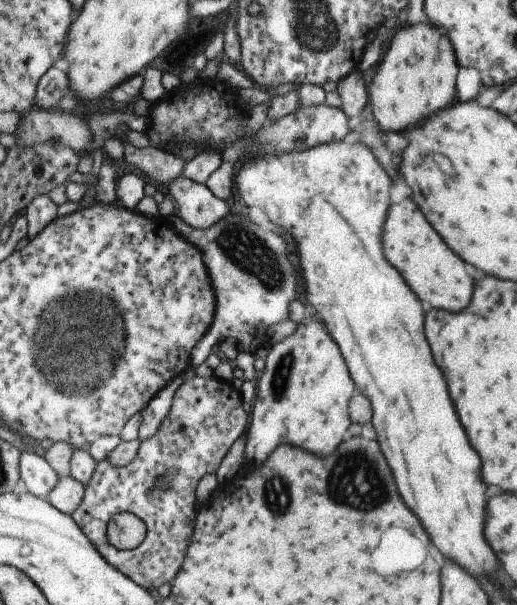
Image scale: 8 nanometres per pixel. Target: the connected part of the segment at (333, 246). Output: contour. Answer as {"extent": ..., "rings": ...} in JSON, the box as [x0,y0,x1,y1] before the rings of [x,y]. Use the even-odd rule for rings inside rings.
{"extent":[233,141,499,581],"rings":[[[331,141],[325,144],[315,145],[314,147],[302,148],[298,153],[285,153],[284,151],[274,151],[273,153],[256,153],[255,157],[245,157],[243,161],[239,161],[235,164],[233,171],[233,180],[235,179],[235,188],[237,188],[238,196],[245,202],[247,206],[251,208],[260,208],[265,216],[269,219],[269,222],[277,224],[279,228],[283,228],[293,240],[295,240],[295,246],[297,246],[297,254],[299,254],[299,264],[301,264],[301,278],[303,278],[303,284],[305,284],[305,298],[307,302],[311,304],[309,308],[314,313],[317,312],[321,316],[321,320],[325,322],[327,326],[327,332],[329,336],[335,340],[335,344],[338,346],[340,355],[345,361],[347,370],[349,370],[349,376],[355,388],[365,394],[371,402],[371,424],[375,428],[375,434],[377,434],[377,442],[379,442],[379,448],[393,472],[393,478],[395,478],[395,484],[397,484],[397,490],[399,490],[399,496],[403,498],[403,502],[407,504],[407,508],[411,508],[411,512],[415,512],[415,516],[419,518],[419,522],[423,524],[423,530],[427,532],[427,536],[431,538],[433,546],[439,550],[439,554],[445,558],[445,560],[455,560],[455,564],[459,564],[469,576],[473,578],[479,578],[483,576],[485,580],[489,581],[489,578],[499,578],[499,572],[497,572],[497,566],[495,566],[495,558],[491,548],[487,548],[485,540],[483,540],[483,514],[485,514],[485,484],[479,480],[479,456],[475,456],[475,450],[467,444],[467,438],[463,434],[463,428],[459,426],[459,420],[457,420],[457,414],[453,410],[453,404],[449,400],[449,394],[447,394],[447,388],[445,388],[445,382],[443,382],[443,376],[439,372],[439,368],[433,364],[433,358],[431,358],[431,352],[429,352],[429,346],[425,346],[425,336],[423,336],[423,310],[421,310],[421,304],[419,300],[415,302],[415,294],[411,292],[411,289],[407,284],[403,284],[401,276],[385,262],[383,258],[383,252],[381,252],[381,224],[385,220],[386,212],[389,203],[389,194],[387,194],[387,186],[389,186],[389,177],[381,168],[381,166],[375,161],[371,151],[362,142],[357,143],[345,143],[343,141]]]}

